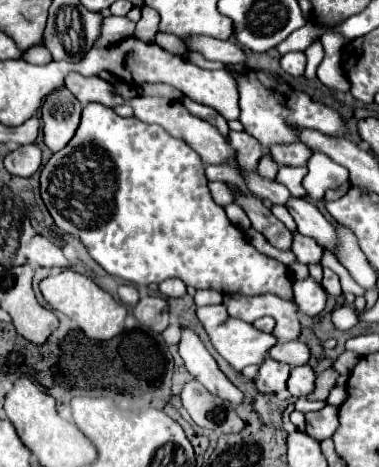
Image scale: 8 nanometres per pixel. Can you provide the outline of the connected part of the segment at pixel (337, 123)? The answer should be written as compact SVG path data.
M244 71L244 73L232 73L238 81L240 89L240 123L244 129L254 135L264 149L268 149L274 143L296 143L294 127L308 127L318 129L324 135L344 135L346 127L340 115L322 105L314 103L306 93L300 89L294 89L288 83L276 83L274 79L266 77L262 71Z

